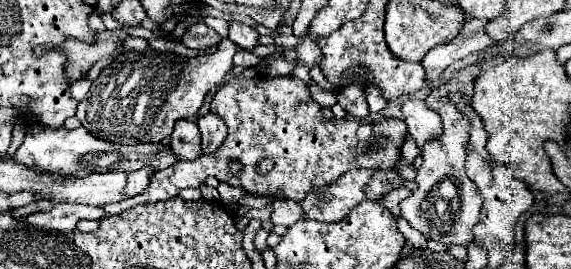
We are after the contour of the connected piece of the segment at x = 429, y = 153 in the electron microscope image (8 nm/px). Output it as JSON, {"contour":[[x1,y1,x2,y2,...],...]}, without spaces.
{"contour":[[480,57,454,71,444,85,440,85,426,97,426,105,430,105,430,109,434,109,442,117,442,137,438,137,438,141,428,141,422,147,420,155,424,157,424,163,416,175,418,189,412,191,410,197,400,201,402,217,414,229,418,229,424,237,432,237,446,245,468,245,472,241,472,227,478,223,484,205,478,187,474,185,474,181,470,181,470,177,466,177,466,143,470,137,470,119,462,113,462,109,458,109,458,105,454,105,454,101,450,101,450,93,458,91,458,95,464,97,466,105,470,105,476,75,478,71,482,71,482,65,486,61,486,57]]}

